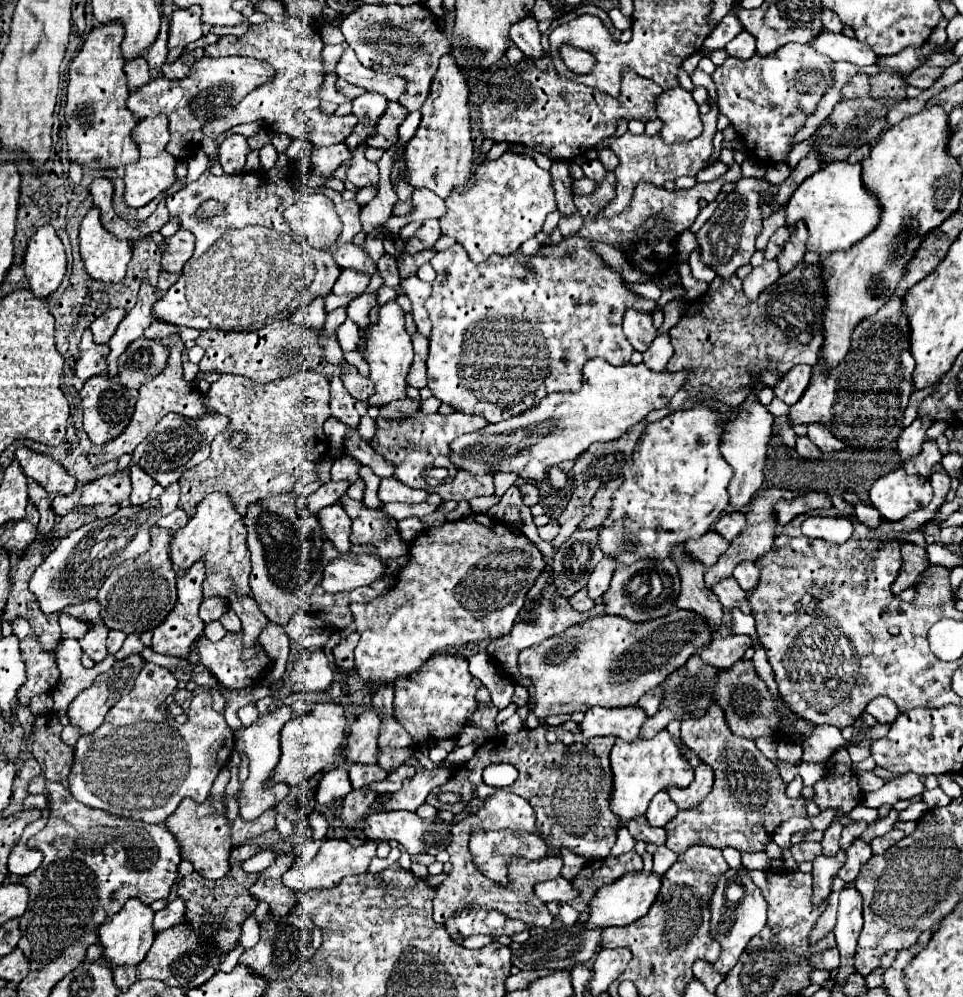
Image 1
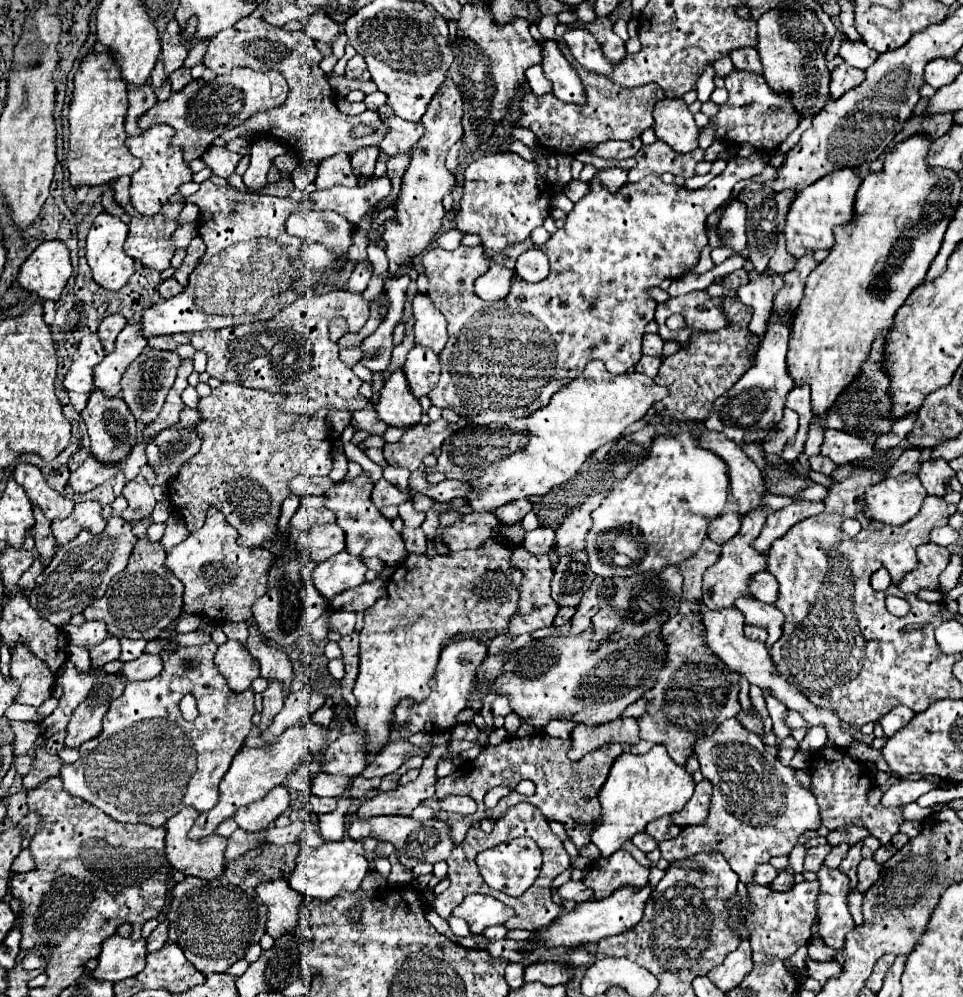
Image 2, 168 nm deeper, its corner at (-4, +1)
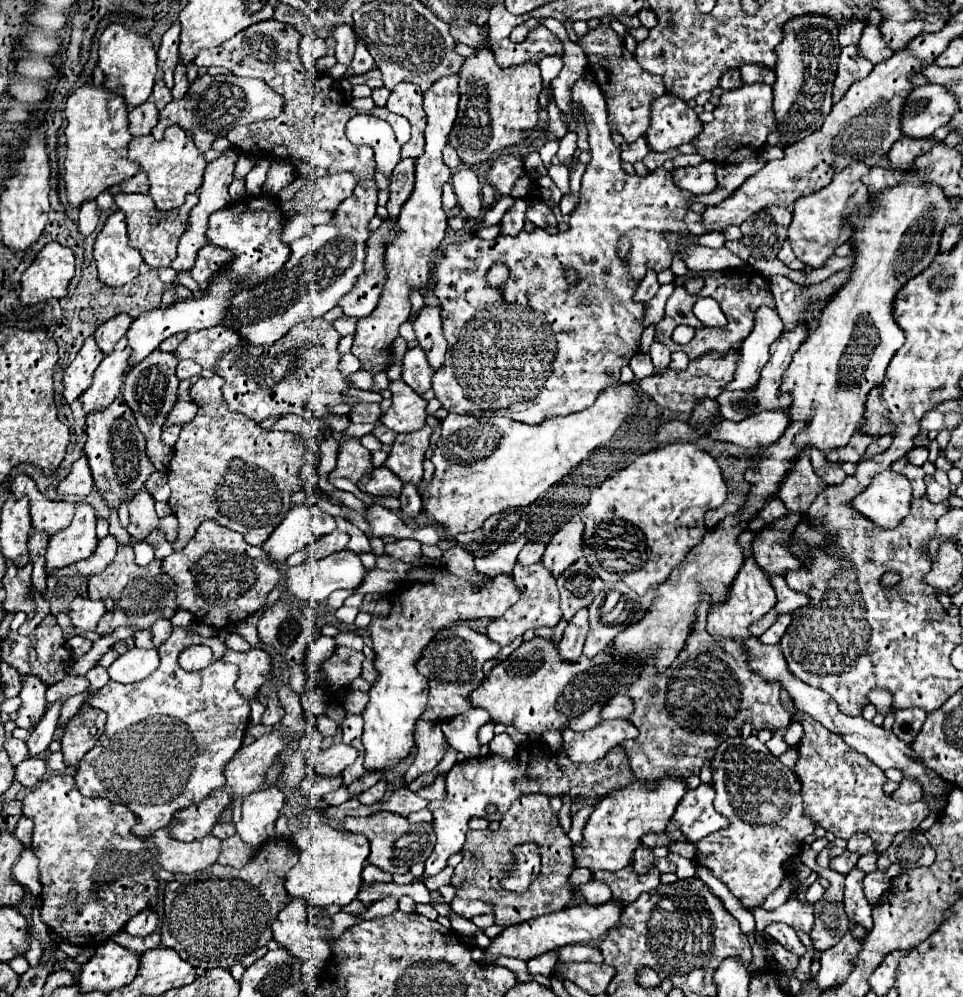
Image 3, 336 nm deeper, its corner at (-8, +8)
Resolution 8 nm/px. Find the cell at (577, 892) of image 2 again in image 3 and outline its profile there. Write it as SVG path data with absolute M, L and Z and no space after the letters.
M590 881L586 885L580 885L580 891L590 905L602 905L602 903L608 903L612 899L610 887L602 881Z

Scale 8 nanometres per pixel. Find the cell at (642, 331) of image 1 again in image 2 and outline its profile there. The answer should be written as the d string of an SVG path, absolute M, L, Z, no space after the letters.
M644 334L642 338L642 354L644 356L662 356L664 340L658 334Z

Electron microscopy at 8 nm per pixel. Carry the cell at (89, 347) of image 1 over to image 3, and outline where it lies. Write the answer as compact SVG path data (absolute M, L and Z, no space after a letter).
M88 337L82 345L80 353L72 361L72 365L64 371L64 401L70 405L74 399L78 399L92 383L92 373L100 365L100 359L104 353L98 349L94 337Z

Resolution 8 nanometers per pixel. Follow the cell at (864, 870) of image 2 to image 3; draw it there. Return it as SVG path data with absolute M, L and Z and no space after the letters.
M890 867L888 871L868 873L864 877L864 893L866 893L866 899L872 905L878 905L882 901L882 897L890 891L890 881L894 877L898 877L900 873L902 873L902 869L898 869L898 867Z

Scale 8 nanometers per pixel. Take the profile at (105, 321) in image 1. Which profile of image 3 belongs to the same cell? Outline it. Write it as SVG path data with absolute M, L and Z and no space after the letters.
M116 315L96 329L94 339L96 339L96 343L104 355L114 351L114 345L126 335L130 323L132 323L132 319L128 315Z

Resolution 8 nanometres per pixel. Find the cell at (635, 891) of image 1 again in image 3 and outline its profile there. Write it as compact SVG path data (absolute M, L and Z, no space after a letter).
M612 901L612 903L604 903L604 907L588 907L588 905L576 905L576 907L566 907L564 911L558 913L548 913L518 925L510 925L506 927L496 939L492 939L492 943L484 949L484 959L480 961L482 965L494 965L498 957L514 957L514 959L522 959L522 961L530 961L546 951L552 949L560 949L562 945L570 945L570 943L586 943L598 937L604 937L608 933L608 929L612 927L612 923L616 923L616 919L620 919L620 903Z

